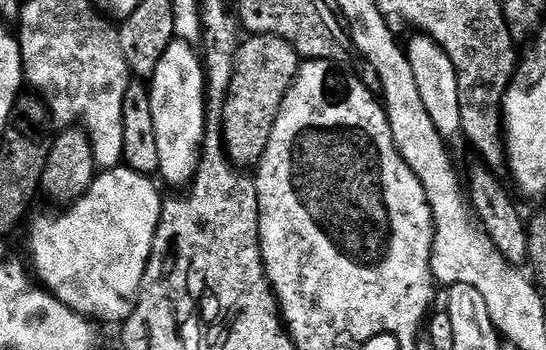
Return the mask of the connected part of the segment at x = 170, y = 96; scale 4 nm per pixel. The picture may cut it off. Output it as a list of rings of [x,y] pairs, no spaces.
[[[173,40],[169,43],[148,84],[150,116],[158,153],[157,173],[166,183],[180,186],[176,188],[185,187],[195,177],[200,155],[198,145],[203,143],[202,132],[206,126],[206,82],[203,77],[197,77],[200,58],[197,51],[195,54],[189,46],[191,45],[184,40]]]

